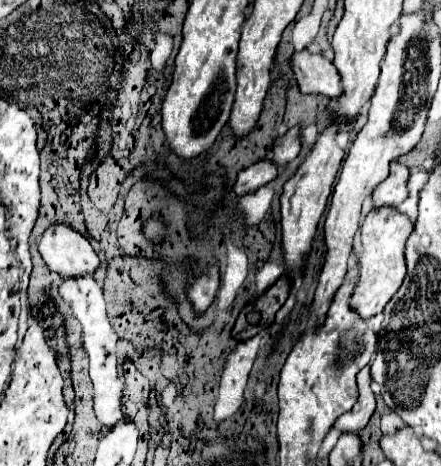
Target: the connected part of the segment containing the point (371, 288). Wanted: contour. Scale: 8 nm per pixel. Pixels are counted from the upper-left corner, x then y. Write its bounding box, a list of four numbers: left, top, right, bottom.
[351,206,413,318]

